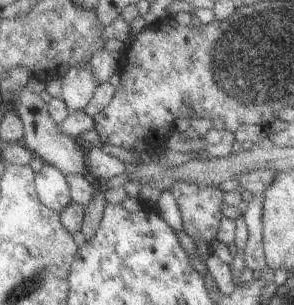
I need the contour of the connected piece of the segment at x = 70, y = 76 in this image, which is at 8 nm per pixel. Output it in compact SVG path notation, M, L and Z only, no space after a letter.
M87 62L66 70L60 80L61 88L57 98L69 112L82 111L98 86L91 76Z

